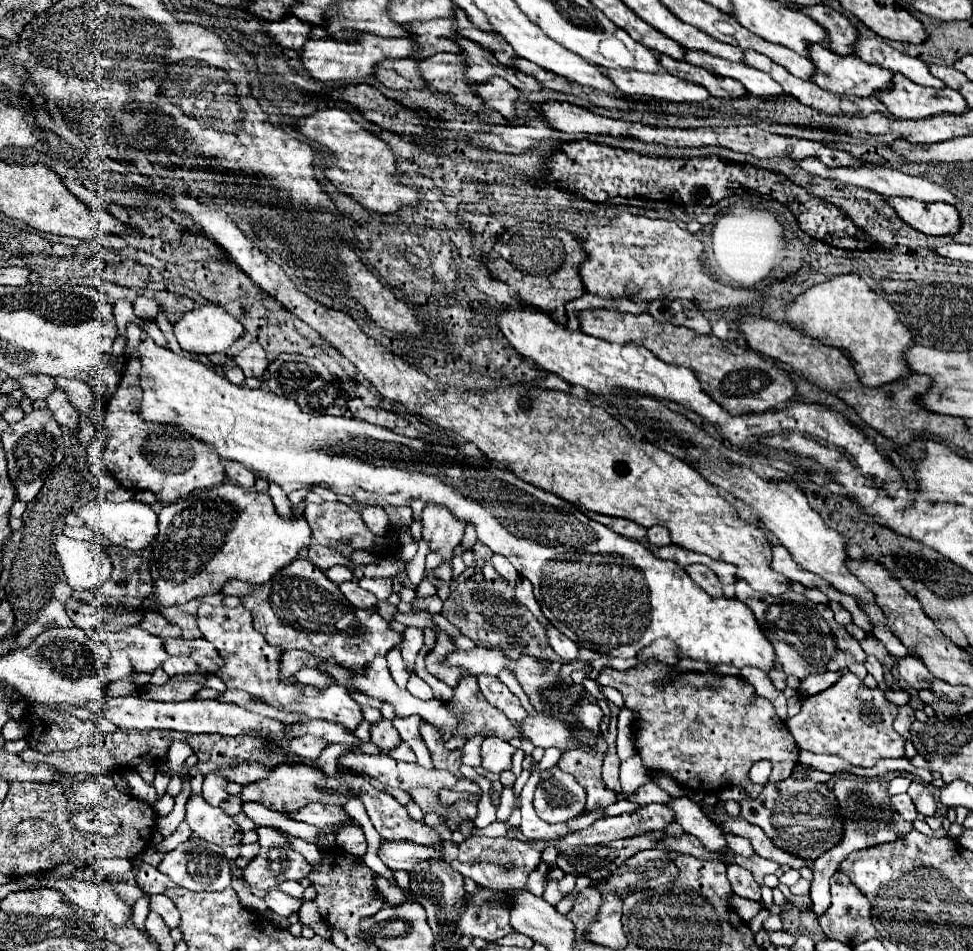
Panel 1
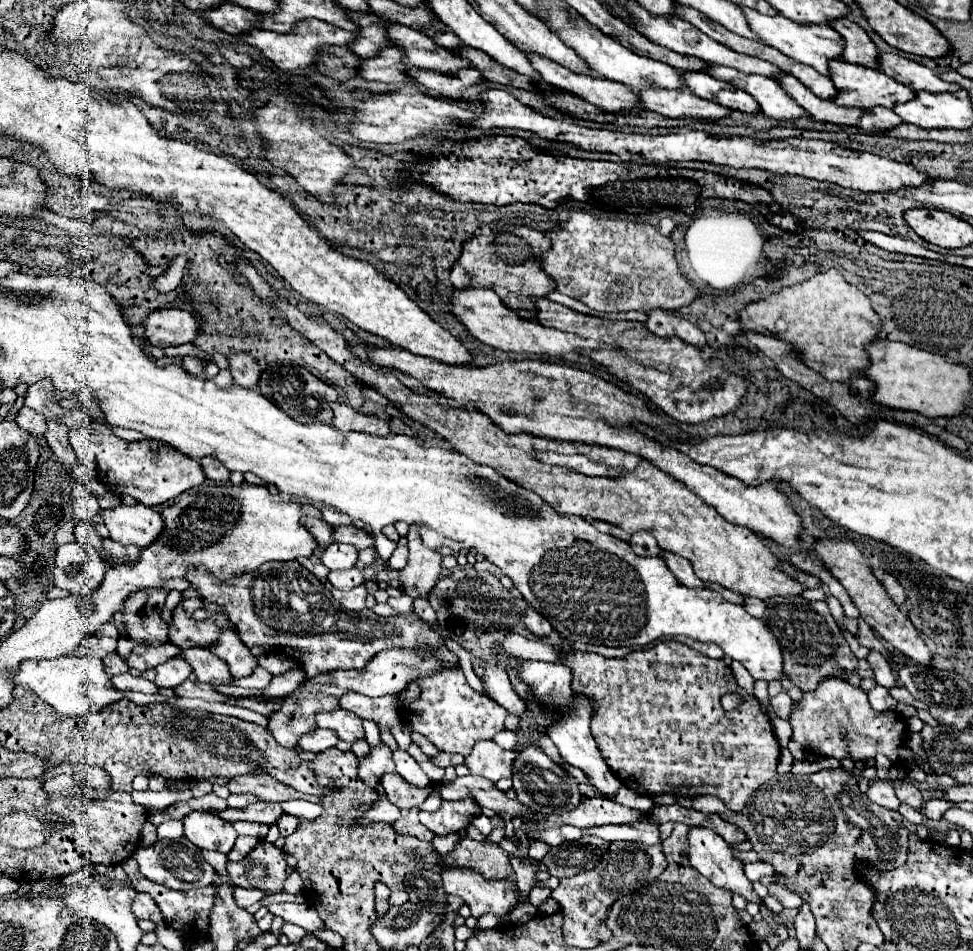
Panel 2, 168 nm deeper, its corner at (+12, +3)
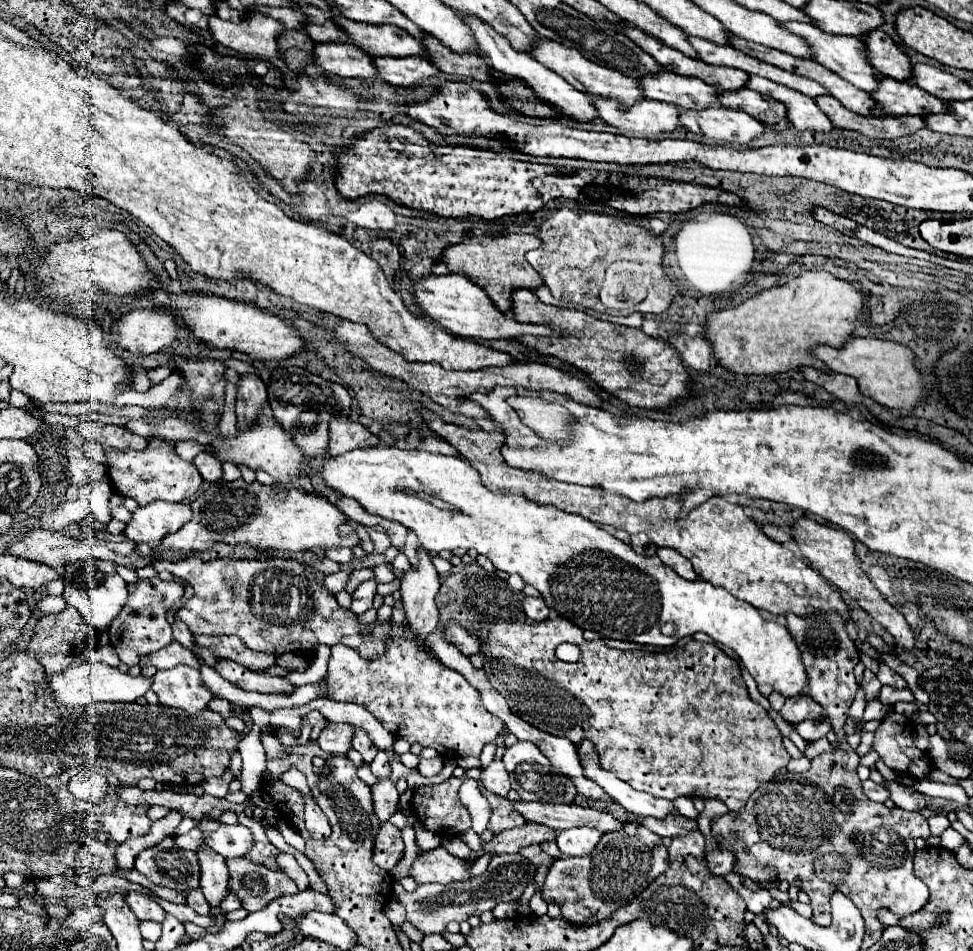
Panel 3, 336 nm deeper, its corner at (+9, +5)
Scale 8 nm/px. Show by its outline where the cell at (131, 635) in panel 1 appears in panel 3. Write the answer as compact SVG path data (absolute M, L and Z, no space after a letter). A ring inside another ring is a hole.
M176 640L170 642L168 648L162 648L154 654L146 654L140 658L140 666L156 666L158 670L168 670L178 664L188 664L198 668L198 660L194 658L194 654L186 650L182 644L178 644Z

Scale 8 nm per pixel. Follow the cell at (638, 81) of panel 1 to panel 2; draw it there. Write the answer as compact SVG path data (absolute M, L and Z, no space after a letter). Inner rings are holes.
M663 88L643 90L639 98L645 104L645 108L665 118L691 118L691 120L717 122L731 114L731 110L723 108L721 104L695 96L689 88L685 90L663 90Z

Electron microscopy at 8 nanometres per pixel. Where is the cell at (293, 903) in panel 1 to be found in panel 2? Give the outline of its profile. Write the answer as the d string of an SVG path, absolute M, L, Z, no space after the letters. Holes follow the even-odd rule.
M289 902L271 904L269 912L275 916L281 916L285 922L301 926L307 934L313 934L313 932L325 928L323 920L315 912L315 908L311 908L311 904L289 904Z

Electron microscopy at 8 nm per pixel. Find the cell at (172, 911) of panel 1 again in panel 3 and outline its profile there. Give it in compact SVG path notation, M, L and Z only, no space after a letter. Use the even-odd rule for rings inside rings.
M128 892L126 902L128 902L128 906L132 908L132 912L136 914L138 920L162 922L162 920L166 918L164 908L162 908L158 902L154 902L148 894L142 894L142 892Z

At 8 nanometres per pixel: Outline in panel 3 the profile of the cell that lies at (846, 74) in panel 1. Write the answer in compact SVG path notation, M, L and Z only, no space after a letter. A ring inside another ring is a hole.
M880 78L876 90L870 94L876 102L876 108L872 114L938 114L946 112L946 102L934 98L932 94L926 94L924 90L918 90L918 86L910 86L908 82L898 82L894 78Z

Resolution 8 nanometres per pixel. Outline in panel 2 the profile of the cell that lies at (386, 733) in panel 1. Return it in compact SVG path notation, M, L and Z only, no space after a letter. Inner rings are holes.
M381 744L379 748L371 748L369 756L359 764L359 778L373 790L379 790L379 780L391 772L395 772L395 764L391 758L391 750L385 744Z

